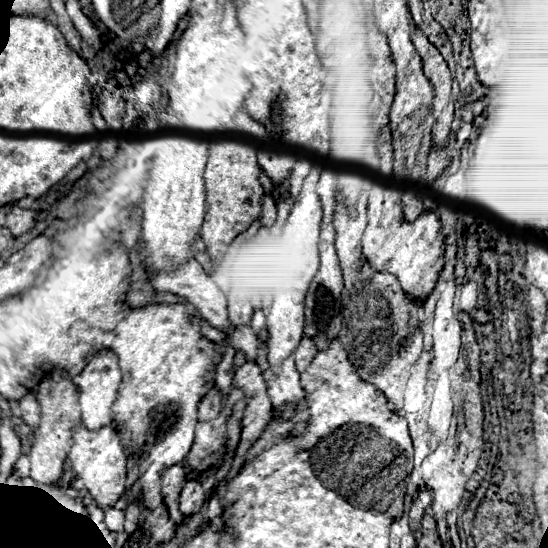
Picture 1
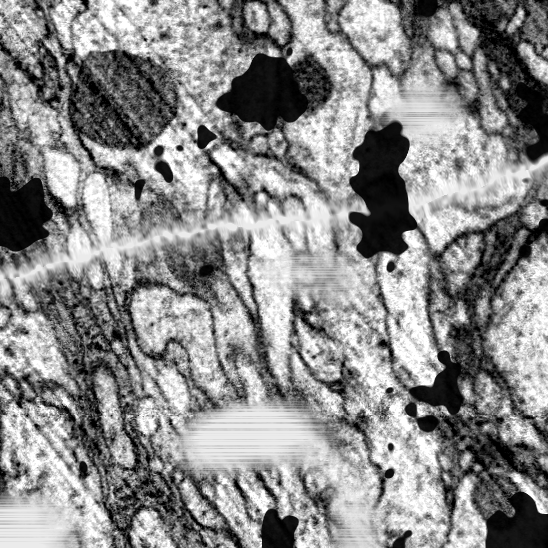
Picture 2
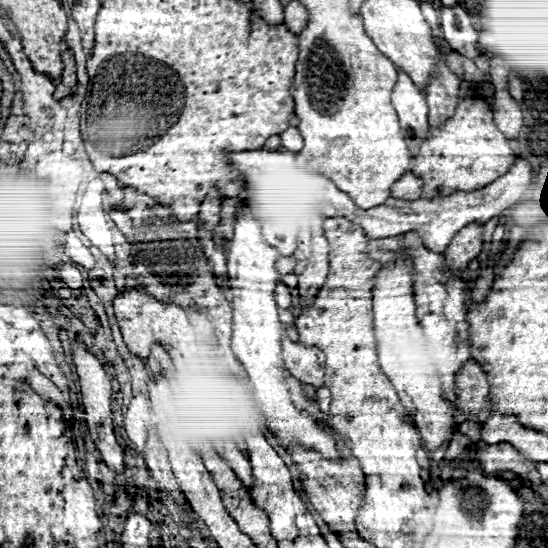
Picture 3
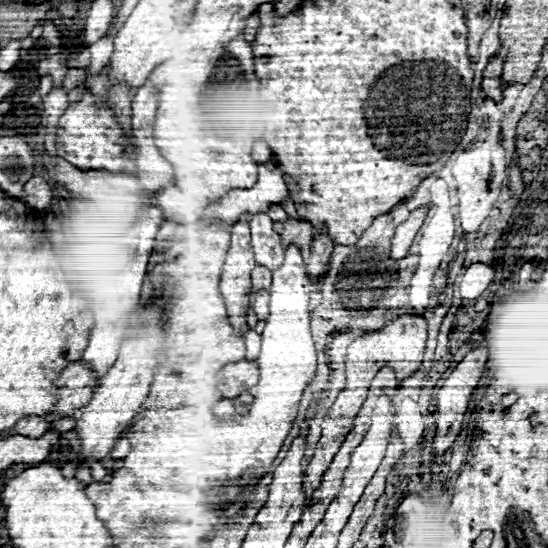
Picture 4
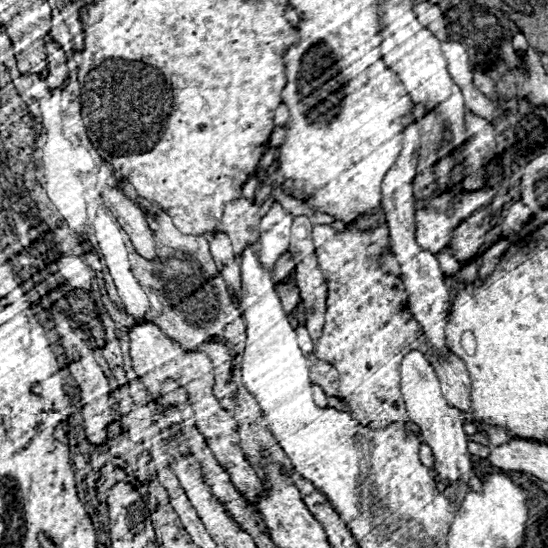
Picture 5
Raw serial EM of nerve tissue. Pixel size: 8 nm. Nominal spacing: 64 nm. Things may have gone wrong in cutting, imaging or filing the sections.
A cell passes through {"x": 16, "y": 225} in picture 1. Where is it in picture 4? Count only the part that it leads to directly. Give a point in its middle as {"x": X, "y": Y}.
{"x": 37, "y": 193}

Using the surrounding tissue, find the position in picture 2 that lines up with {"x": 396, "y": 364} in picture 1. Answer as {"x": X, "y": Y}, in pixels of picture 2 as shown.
{"x": 127, "y": 214}

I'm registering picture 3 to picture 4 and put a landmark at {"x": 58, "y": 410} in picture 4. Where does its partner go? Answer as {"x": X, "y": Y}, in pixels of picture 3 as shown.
{"x": 477, "y": 411}

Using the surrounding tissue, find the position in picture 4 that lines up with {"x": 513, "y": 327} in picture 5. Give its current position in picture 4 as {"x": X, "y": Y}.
{"x": 21, "y": 316}

